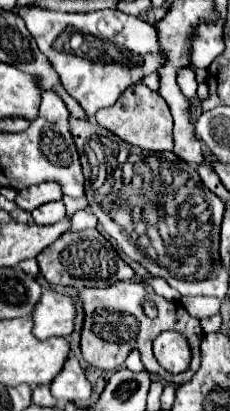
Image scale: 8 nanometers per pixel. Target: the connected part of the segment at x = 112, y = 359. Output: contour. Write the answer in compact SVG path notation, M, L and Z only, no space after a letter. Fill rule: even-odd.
M117 282L109 288L85 288L81 292L81 298L85 302L85 324L83 324L83 334L81 334L81 352L83 352L83 358L87 360L87 364L91 364L95 368L103 368L103 370L117 370L119 366L123 366L129 352L137 350L141 354L141 362L143 362L145 370L149 370L155 376L162 376L167 382L178 386L186 383L199 370L201 362L199 346L201 346L203 330L199 326L199 320L189 316L179 306L179 302L165 300L153 292L149 294L143 284L135 284L135 282ZM143 298L149 298L157 304L157 308L159 308L157 318L151 320L143 314L143 308L141 308ZM163 330L185 332L185 336L189 336L189 344L193 344L191 368L187 368L185 372L178 375L167 373L159 366L159 362L155 360L155 356L151 352L151 340L157 334L161 334Z

